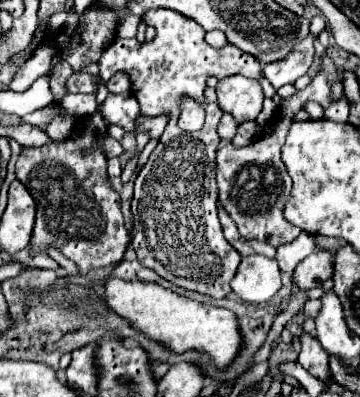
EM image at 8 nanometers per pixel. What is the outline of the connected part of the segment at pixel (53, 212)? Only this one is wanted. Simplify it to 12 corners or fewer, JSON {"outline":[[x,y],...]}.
{"outline":[[87,132],[25,148],[35,254],[55,244],[83,276],[131,236]]}

